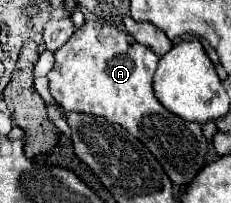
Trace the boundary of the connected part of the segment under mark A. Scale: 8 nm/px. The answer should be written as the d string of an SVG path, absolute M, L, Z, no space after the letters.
M86 21L60 49L56 49L56 63L48 73L50 93L66 113L90 113L122 125L150 149L172 183L182 187L206 165L208 139L198 123L180 119L154 97L152 77L156 65L158 55L150 47L138 43L130 33L98 21Z

